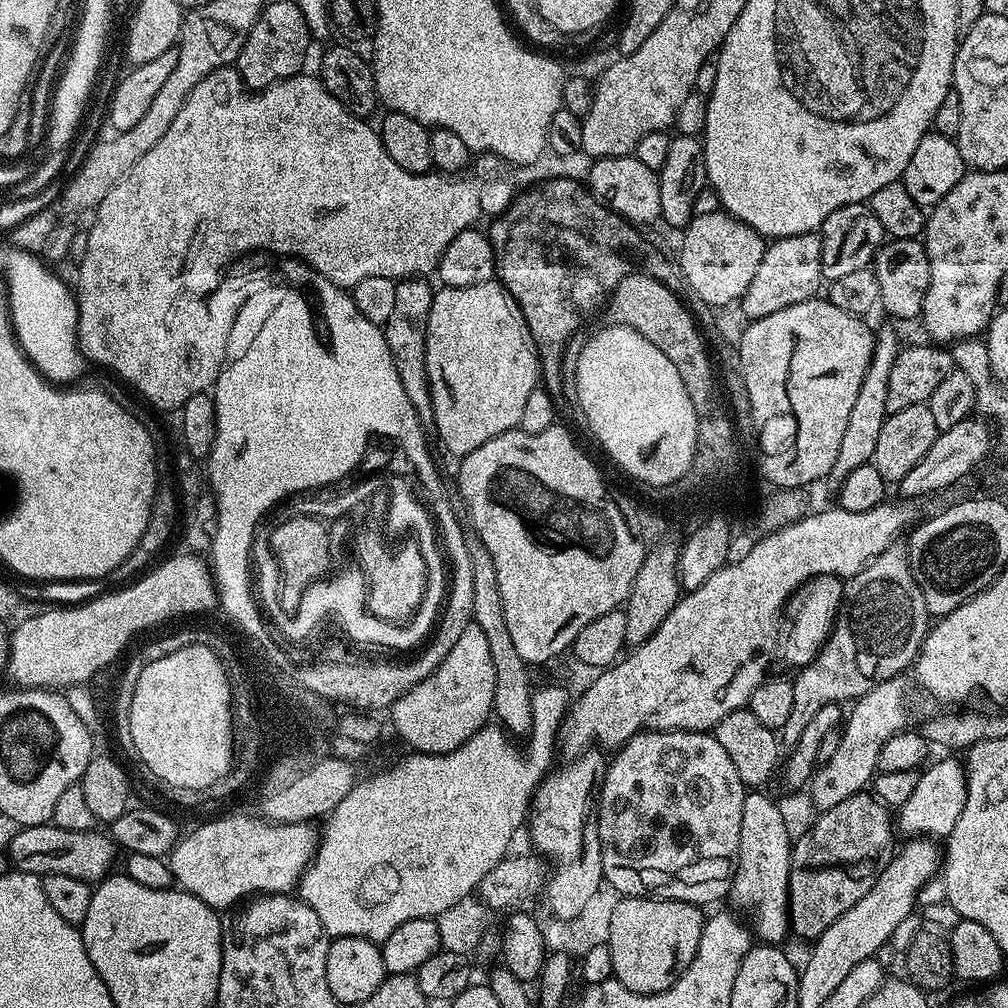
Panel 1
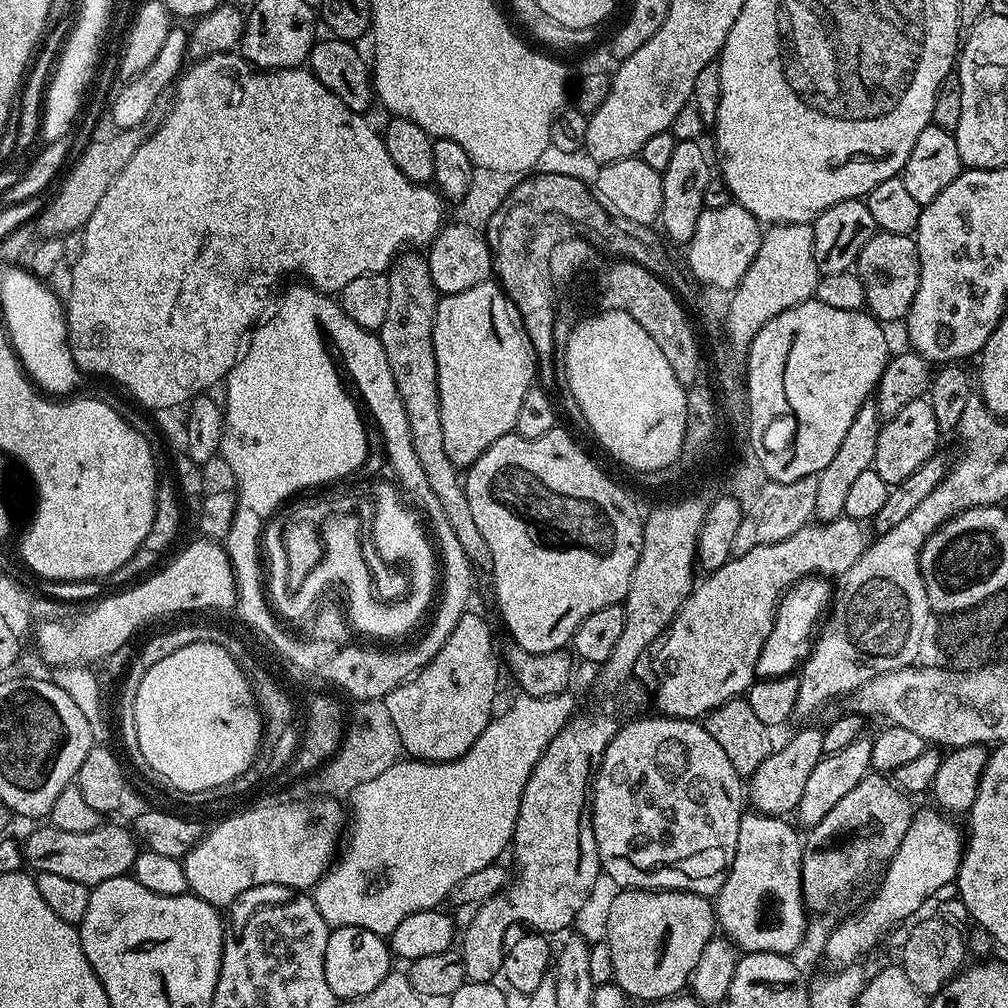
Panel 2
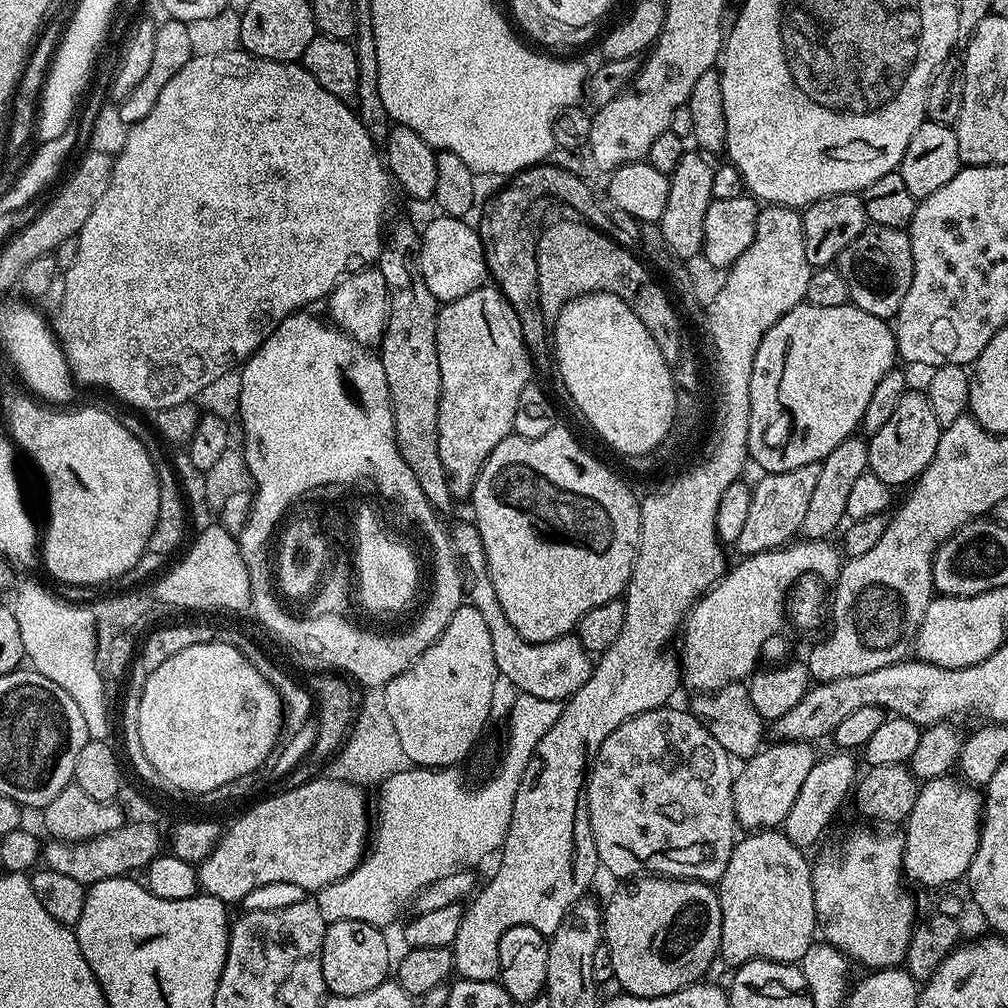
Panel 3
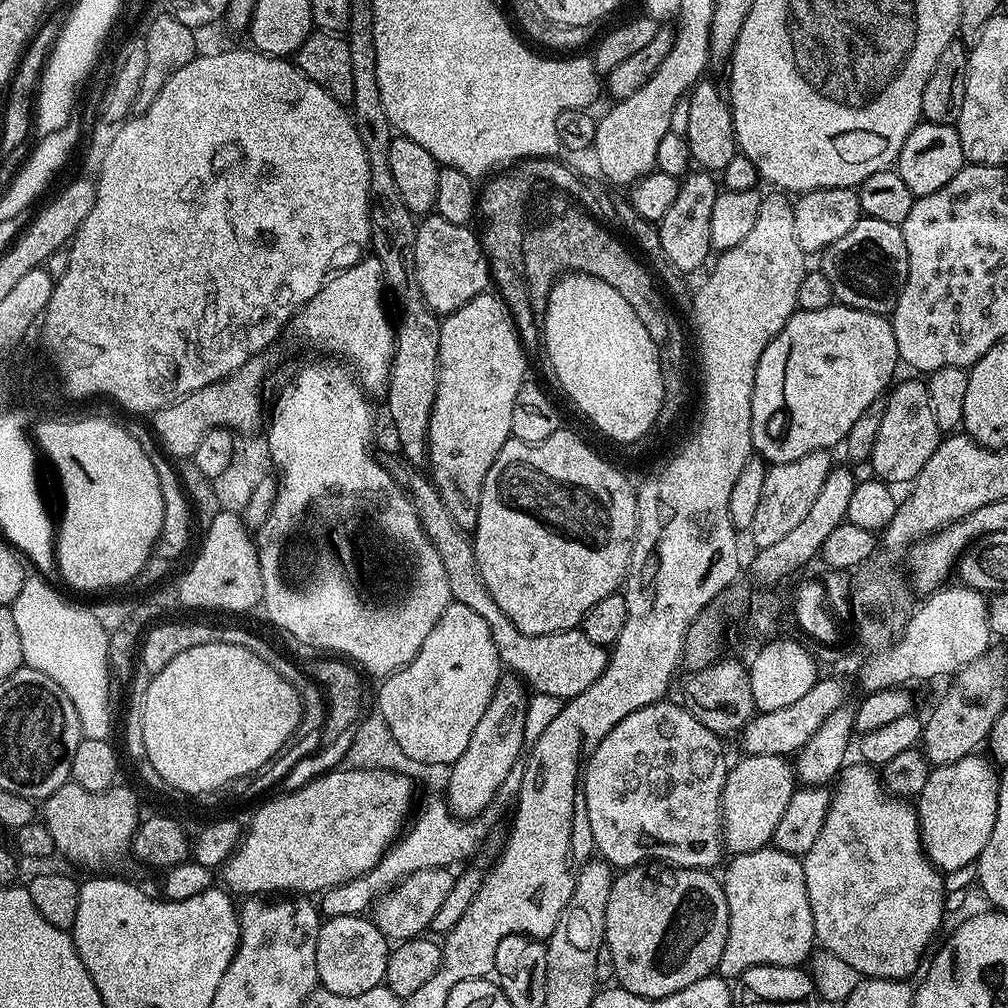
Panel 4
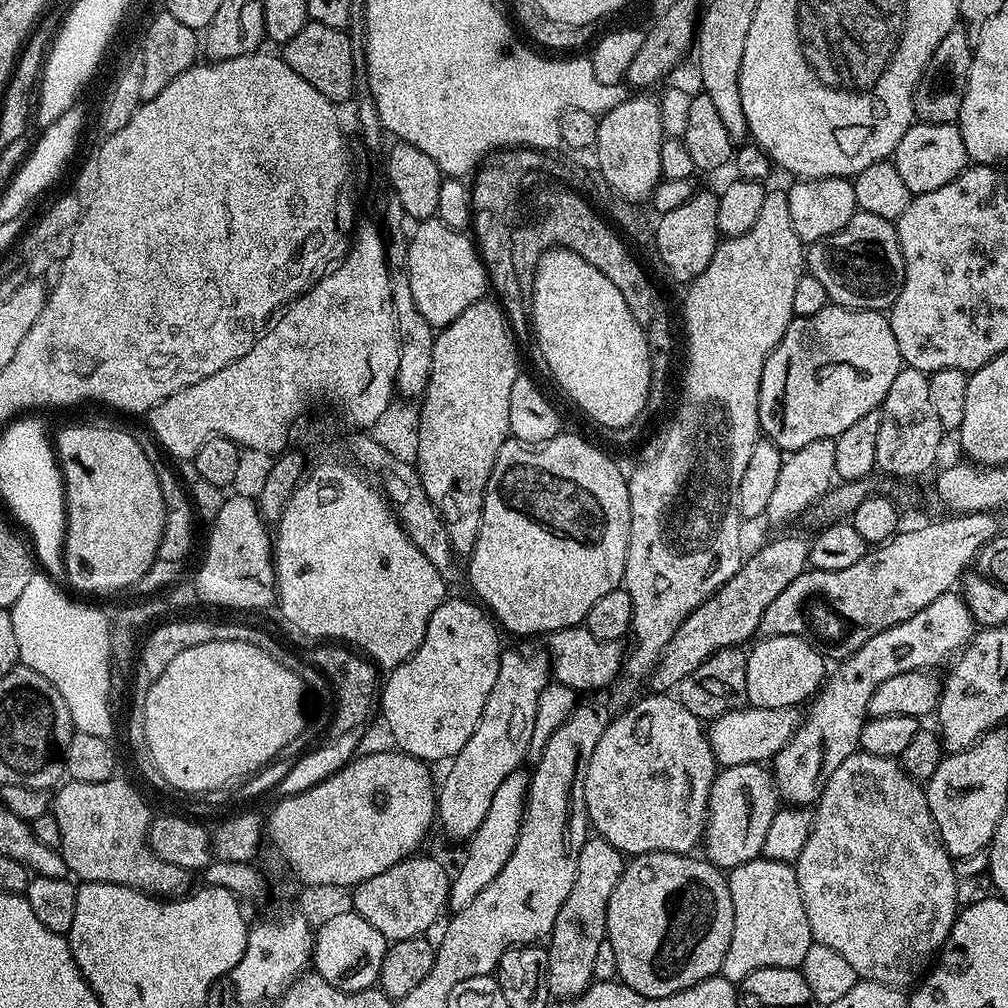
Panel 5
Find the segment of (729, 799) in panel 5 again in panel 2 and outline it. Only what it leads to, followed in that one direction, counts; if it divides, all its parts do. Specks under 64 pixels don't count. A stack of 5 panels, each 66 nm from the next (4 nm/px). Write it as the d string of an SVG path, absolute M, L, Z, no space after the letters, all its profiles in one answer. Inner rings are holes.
M804 728L801 732L796 732L788 740L785 748L777 747L754 770L750 777L750 804L755 811L766 816L783 816L795 813L798 802L802 802L802 790L814 771L814 766L825 756L822 750L822 738L824 728Z

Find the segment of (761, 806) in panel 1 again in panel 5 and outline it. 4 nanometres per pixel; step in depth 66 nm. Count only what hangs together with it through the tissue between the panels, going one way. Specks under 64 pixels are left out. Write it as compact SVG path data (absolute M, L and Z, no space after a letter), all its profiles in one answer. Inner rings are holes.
M757 858L727 873L730 902L734 902L734 930L730 934L730 946L722 962L719 975L731 984L739 985L750 974L763 968L800 968L806 952L814 943L810 922L806 918L806 906L802 906L802 894L798 890L796 869L791 864Z

